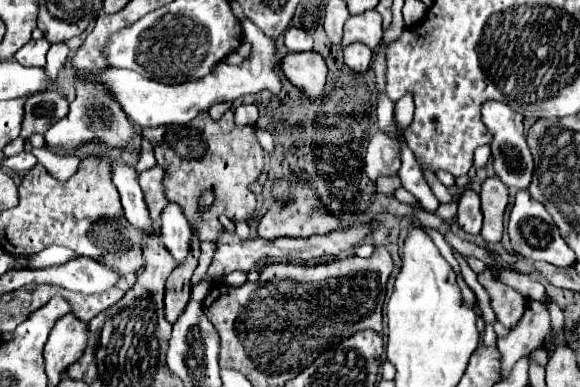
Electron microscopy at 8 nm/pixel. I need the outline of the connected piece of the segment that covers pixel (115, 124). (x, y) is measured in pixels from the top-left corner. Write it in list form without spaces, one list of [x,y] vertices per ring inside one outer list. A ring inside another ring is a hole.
[[[78,86],[76,98],[70,104],[70,112],[60,122],[50,126],[44,136],[46,136],[48,148],[70,154],[78,150],[82,144],[92,142],[92,140],[100,140],[108,144],[108,148],[126,148],[132,144],[136,132],[130,118],[122,114],[122,106],[118,106],[118,102],[110,98],[110,94],[104,94],[100,86]]]

